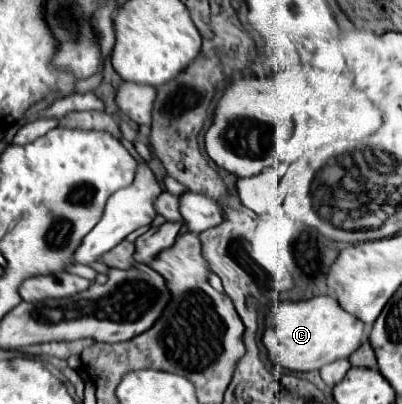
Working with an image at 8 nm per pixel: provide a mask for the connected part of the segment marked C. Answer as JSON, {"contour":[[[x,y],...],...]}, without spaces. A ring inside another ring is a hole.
{"contour":[[[315,296],[315,298],[303,300],[303,302],[281,302],[279,306],[273,308],[273,312],[267,320],[267,330],[263,334],[263,342],[269,350],[271,360],[277,366],[283,366],[283,368],[295,370],[295,372],[319,370],[323,364],[329,364],[339,358],[349,358],[365,340],[367,340],[365,324],[359,318],[345,312],[333,296]]]}

